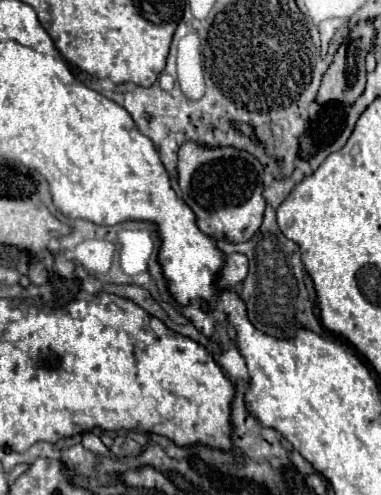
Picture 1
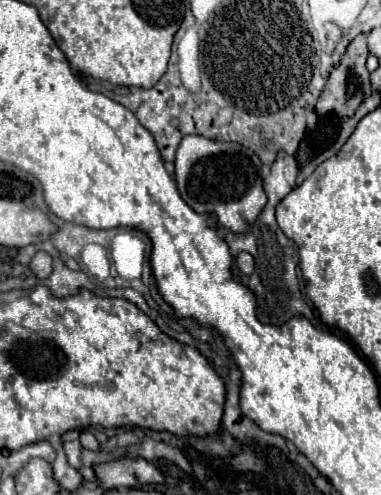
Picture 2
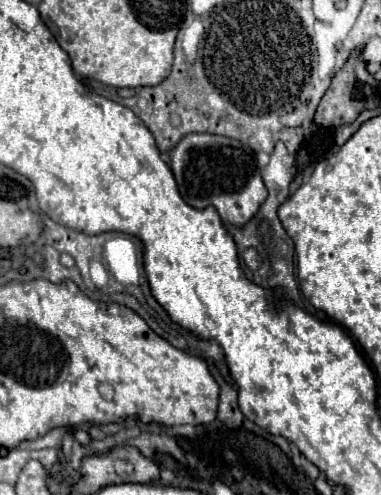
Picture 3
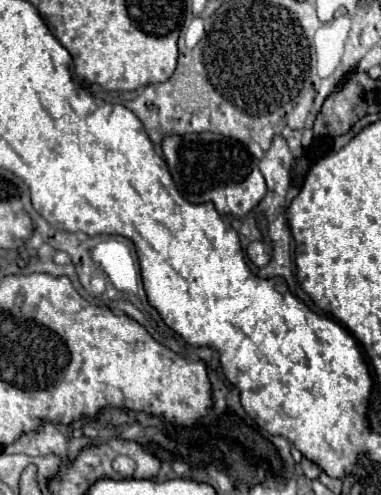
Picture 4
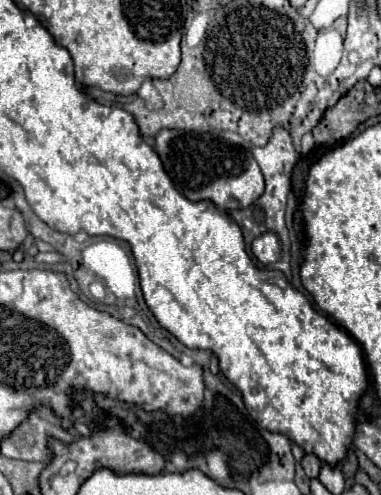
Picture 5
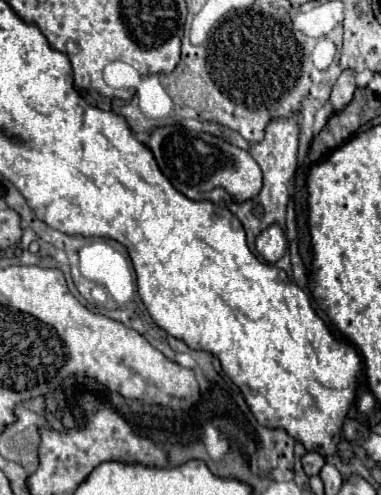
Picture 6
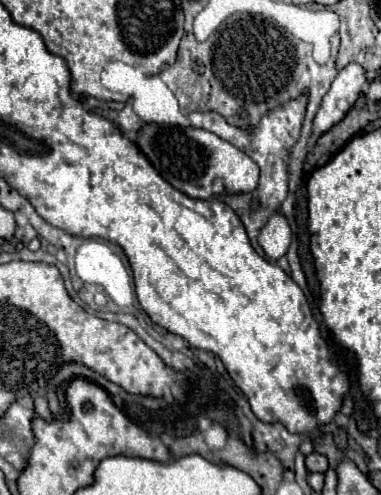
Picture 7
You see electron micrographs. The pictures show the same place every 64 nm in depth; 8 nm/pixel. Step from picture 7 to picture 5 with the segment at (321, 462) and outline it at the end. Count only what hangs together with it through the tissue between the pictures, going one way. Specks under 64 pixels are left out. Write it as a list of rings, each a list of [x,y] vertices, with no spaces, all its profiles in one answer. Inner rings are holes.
[[[306,454],[306,456],[302,458],[302,468],[304,468],[304,472],[306,472],[308,478],[318,478],[320,466],[322,466],[320,460],[318,460],[316,456],[312,456],[312,454]]]

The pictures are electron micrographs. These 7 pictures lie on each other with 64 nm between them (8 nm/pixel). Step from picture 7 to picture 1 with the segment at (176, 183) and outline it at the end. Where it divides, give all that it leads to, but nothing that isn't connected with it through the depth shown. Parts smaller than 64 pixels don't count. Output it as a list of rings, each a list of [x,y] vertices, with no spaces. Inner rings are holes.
[[[186,142],[178,152],[178,176],[180,176],[180,190],[184,202],[192,208],[196,214],[198,228],[216,240],[228,240],[232,244],[250,240],[262,224],[264,216],[264,202],[262,176],[264,168],[262,164],[250,156],[248,152],[236,150],[236,148],[204,148],[196,142]]]

